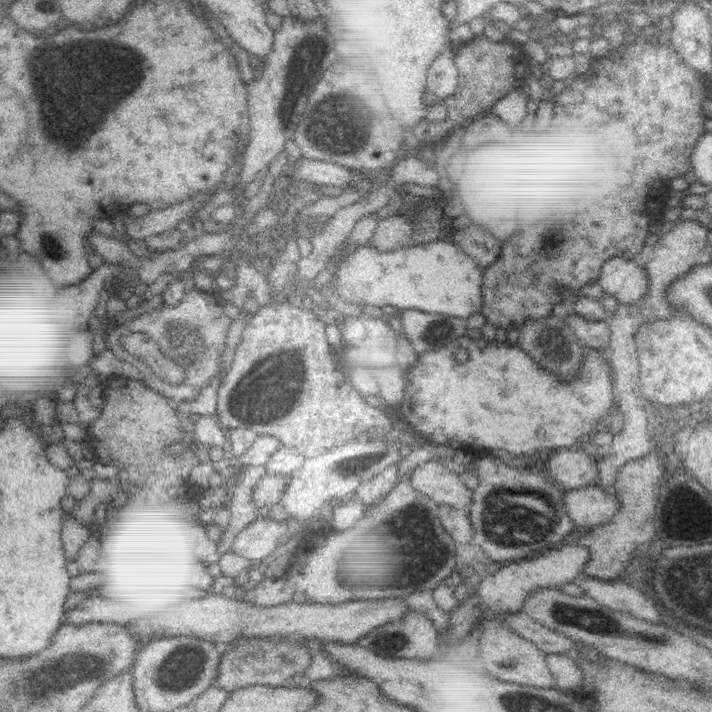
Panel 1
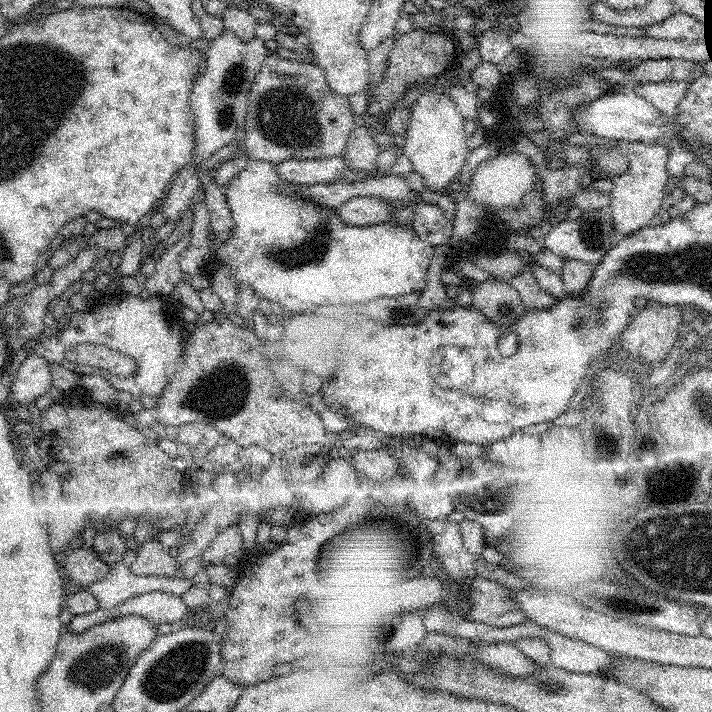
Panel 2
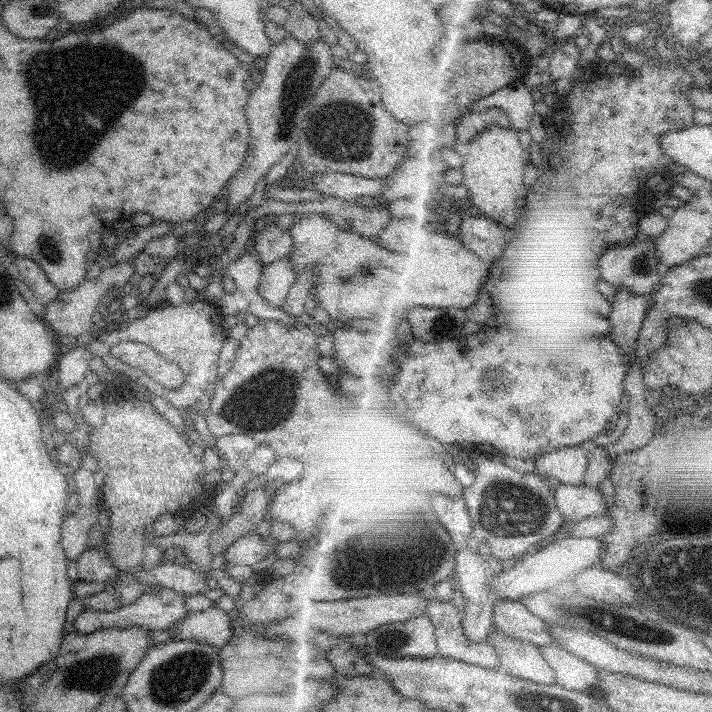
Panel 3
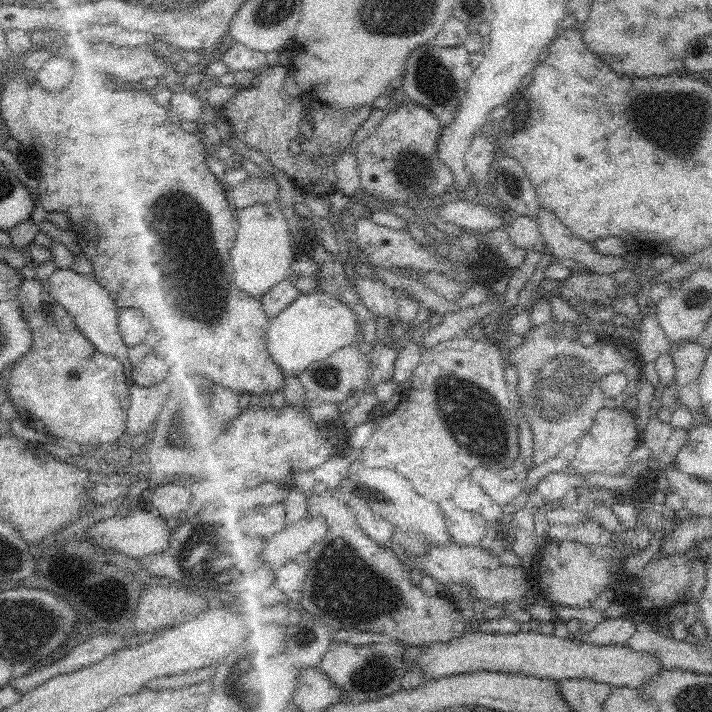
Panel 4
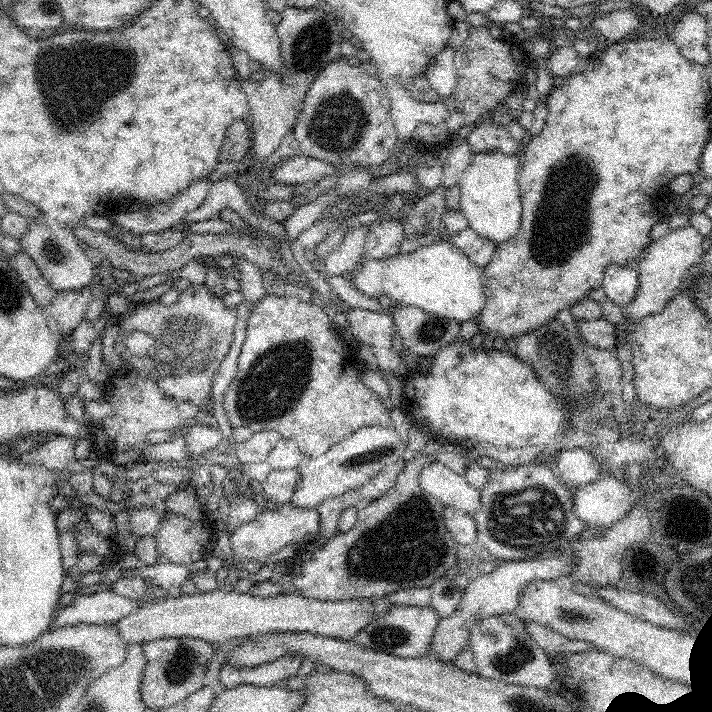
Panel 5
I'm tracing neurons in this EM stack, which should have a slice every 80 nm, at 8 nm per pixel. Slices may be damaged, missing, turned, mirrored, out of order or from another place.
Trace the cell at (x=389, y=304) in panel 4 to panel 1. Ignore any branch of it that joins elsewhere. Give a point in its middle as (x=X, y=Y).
(x=395, y=232)

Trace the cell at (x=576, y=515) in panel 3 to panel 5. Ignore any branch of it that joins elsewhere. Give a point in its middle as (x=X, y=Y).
(x=600, y=505)

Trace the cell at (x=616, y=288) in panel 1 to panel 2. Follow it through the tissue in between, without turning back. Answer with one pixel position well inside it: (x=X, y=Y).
(x=589, y=238)

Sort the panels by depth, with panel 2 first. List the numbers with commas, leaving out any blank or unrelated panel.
2, 3, 1, 5, 4

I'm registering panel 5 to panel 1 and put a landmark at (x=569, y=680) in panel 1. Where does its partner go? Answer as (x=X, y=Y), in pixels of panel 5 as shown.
(x=569, y=680)

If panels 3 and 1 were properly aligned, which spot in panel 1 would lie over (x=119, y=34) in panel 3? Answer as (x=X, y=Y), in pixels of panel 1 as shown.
(x=120, y=28)

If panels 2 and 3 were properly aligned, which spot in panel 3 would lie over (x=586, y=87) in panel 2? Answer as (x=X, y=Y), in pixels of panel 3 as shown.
(x=647, y=112)

